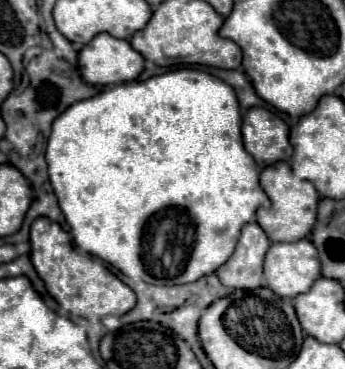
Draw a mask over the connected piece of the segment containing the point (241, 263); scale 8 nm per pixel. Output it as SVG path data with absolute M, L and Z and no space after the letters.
M258 223L242 227L242 235L232 257L216 271L222 285L232 289L258 289L264 285L262 263L270 247L270 239Z

